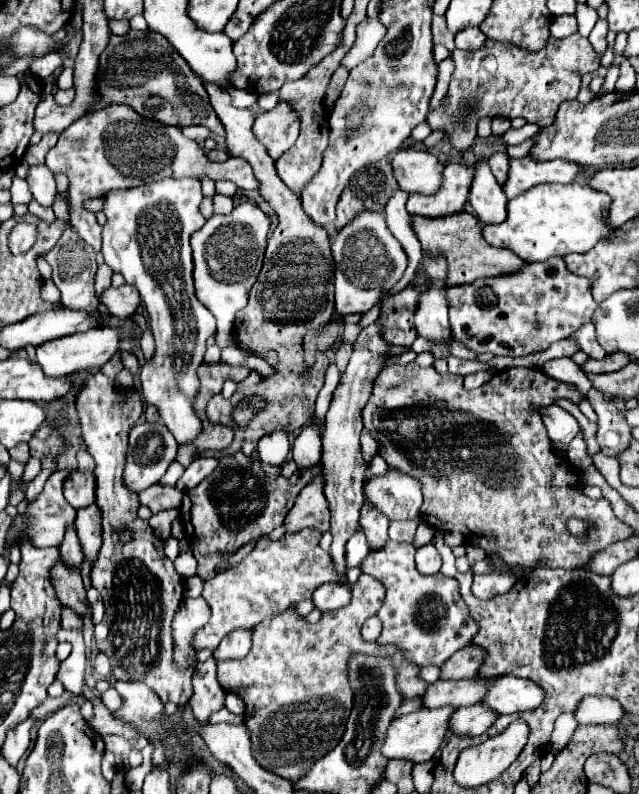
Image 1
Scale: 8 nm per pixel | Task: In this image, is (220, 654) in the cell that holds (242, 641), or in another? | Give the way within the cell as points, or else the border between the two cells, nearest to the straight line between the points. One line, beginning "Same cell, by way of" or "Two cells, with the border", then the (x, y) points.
Same cell, by way of (243, 645)

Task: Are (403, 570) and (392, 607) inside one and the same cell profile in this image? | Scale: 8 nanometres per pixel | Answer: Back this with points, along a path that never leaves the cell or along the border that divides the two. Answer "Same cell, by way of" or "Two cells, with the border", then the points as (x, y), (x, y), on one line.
Same cell, by way of (401, 589)

